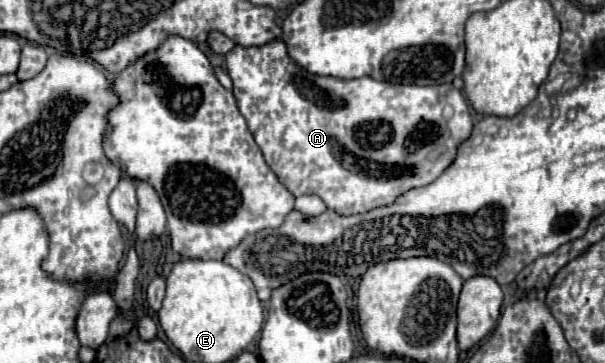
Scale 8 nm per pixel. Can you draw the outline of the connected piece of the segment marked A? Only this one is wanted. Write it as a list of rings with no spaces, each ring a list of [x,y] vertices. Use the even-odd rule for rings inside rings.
[[[273,39],[265,45],[259,47],[241,47],[237,45],[233,51],[227,53],[225,57],[227,63],[227,73],[229,77],[233,77],[233,95],[237,99],[237,107],[241,111],[241,115],[247,121],[249,131],[253,133],[257,145],[263,151],[263,157],[267,161],[267,165],[271,167],[271,171],[277,175],[277,179],[295,195],[319,195],[325,205],[341,215],[355,215],[355,213],[365,213],[371,211],[375,207],[383,207],[393,203],[393,199],[397,199],[397,195],[405,193],[407,189],[413,187],[423,187],[429,185],[431,181],[435,181],[445,167],[449,167],[449,163],[455,159],[455,151],[457,147],[471,135],[471,115],[469,115],[469,105],[463,97],[463,93],[459,89],[455,89],[453,85],[433,85],[433,87],[421,87],[421,85],[397,85],[397,83],[389,83],[389,81],[375,81],[373,77],[361,77],[361,79],[337,79],[337,77],[321,77],[321,75],[311,75],[309,71],[305,71],[303,67],[299,67],[287,53],[287,45],[283,39]]]

